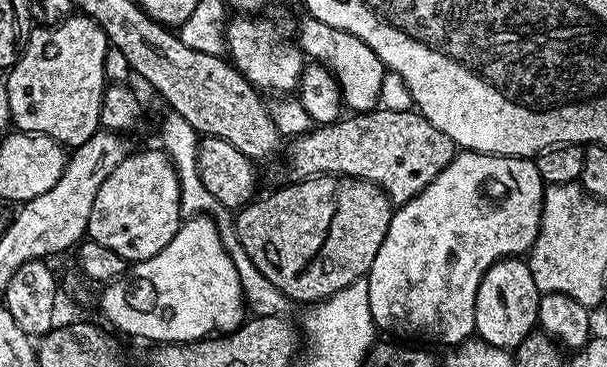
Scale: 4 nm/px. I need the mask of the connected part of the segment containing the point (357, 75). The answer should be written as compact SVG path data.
M311 17L299 24L296 35L300 50L313 62L323 65L331 71L340 88L341 102L347 110L354 113L373 110L379 103L380 91L386 76L384 63L364 41L344 30L334 29L325 22Z

